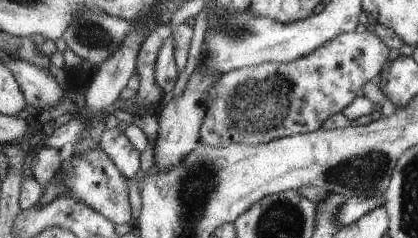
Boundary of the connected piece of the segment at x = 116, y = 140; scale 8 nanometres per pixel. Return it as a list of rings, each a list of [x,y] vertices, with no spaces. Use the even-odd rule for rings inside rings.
[[[121,128],[105,129],[99,137],[99,146],[124,177],[131,179],[135,175],[140,152],[133,148]]]

